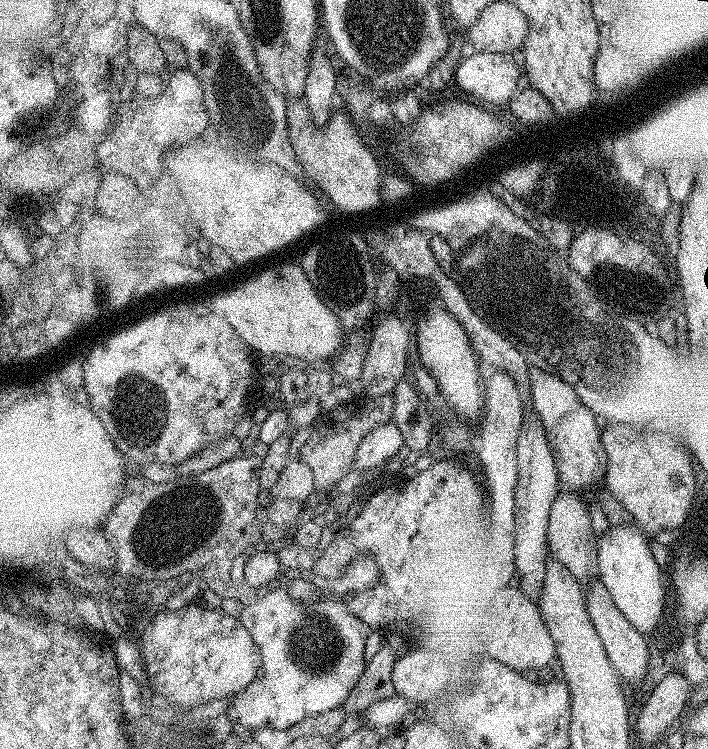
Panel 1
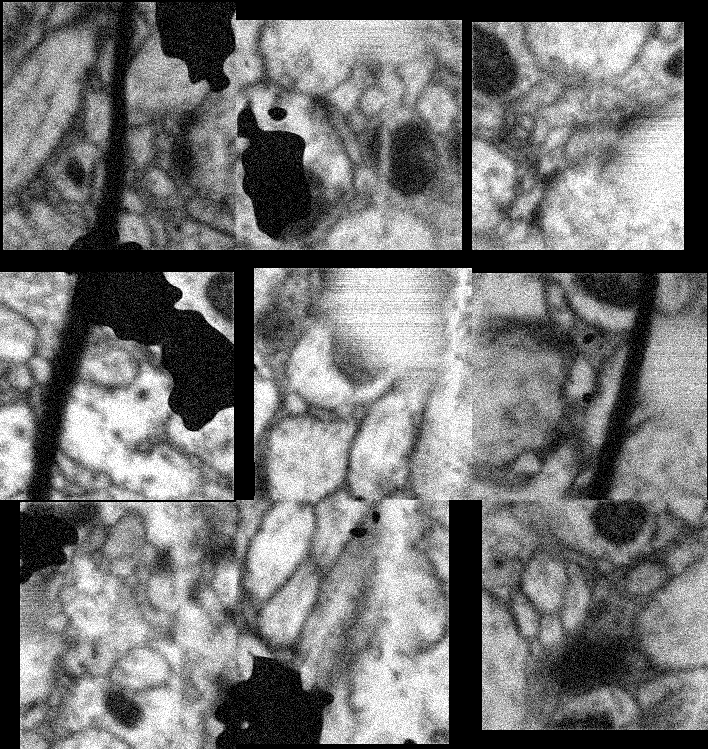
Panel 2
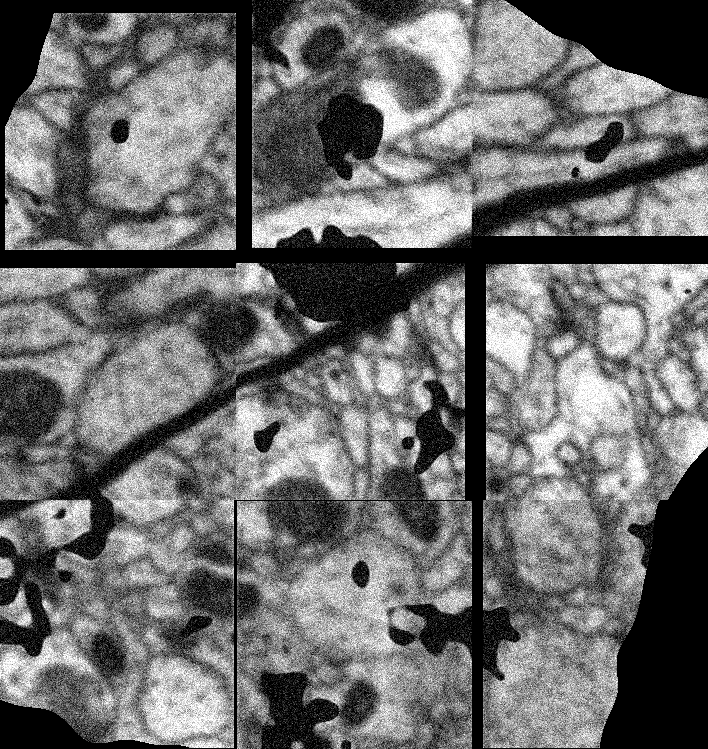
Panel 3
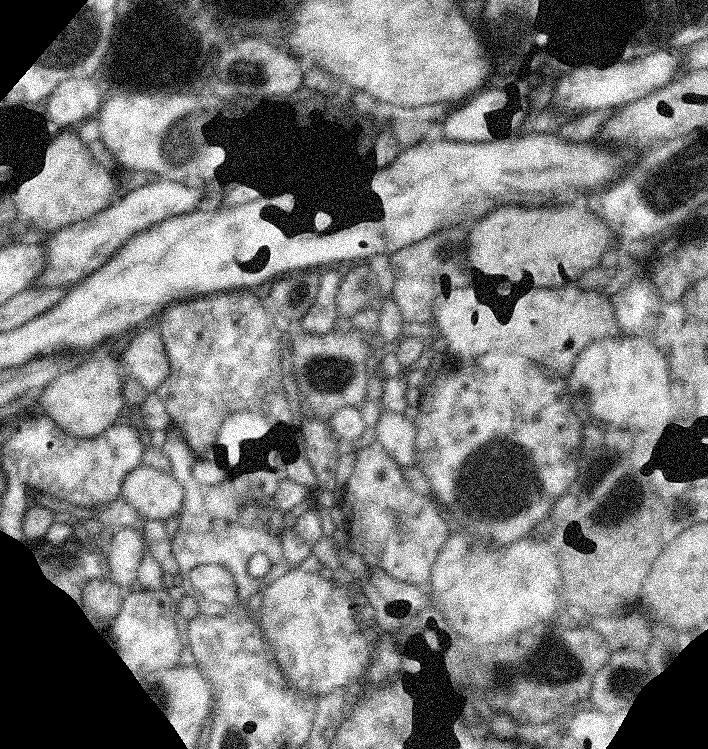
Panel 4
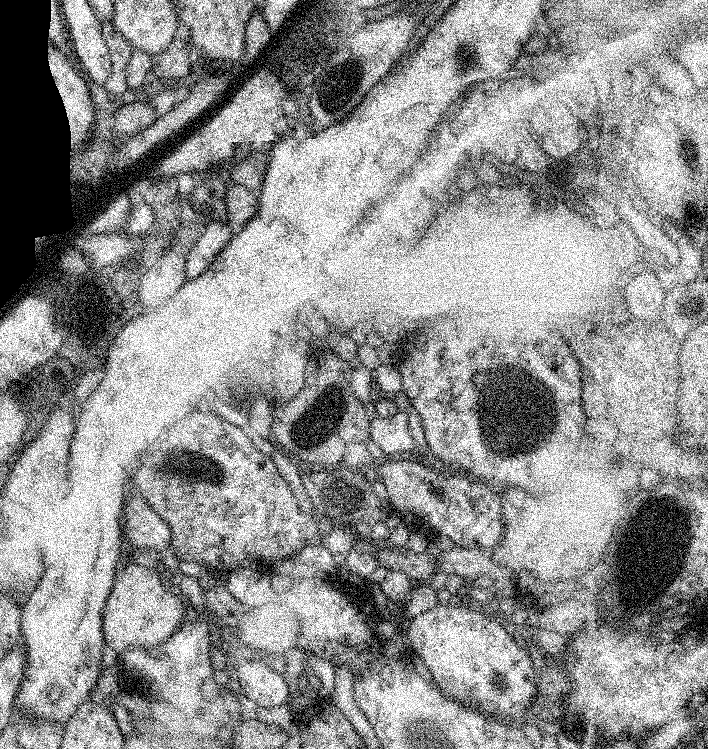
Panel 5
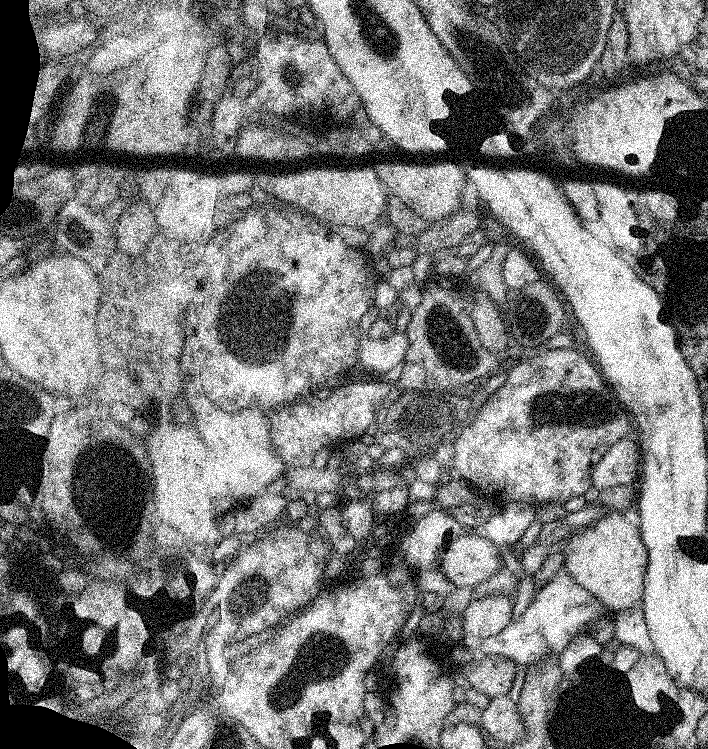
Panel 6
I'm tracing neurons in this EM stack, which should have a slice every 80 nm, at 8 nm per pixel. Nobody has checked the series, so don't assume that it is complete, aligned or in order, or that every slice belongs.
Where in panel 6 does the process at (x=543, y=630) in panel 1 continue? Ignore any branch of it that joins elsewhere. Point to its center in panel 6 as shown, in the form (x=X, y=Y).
(x=611, y=560)

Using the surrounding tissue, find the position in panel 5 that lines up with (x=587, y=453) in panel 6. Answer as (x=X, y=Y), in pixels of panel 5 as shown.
(x=170, y=513)

